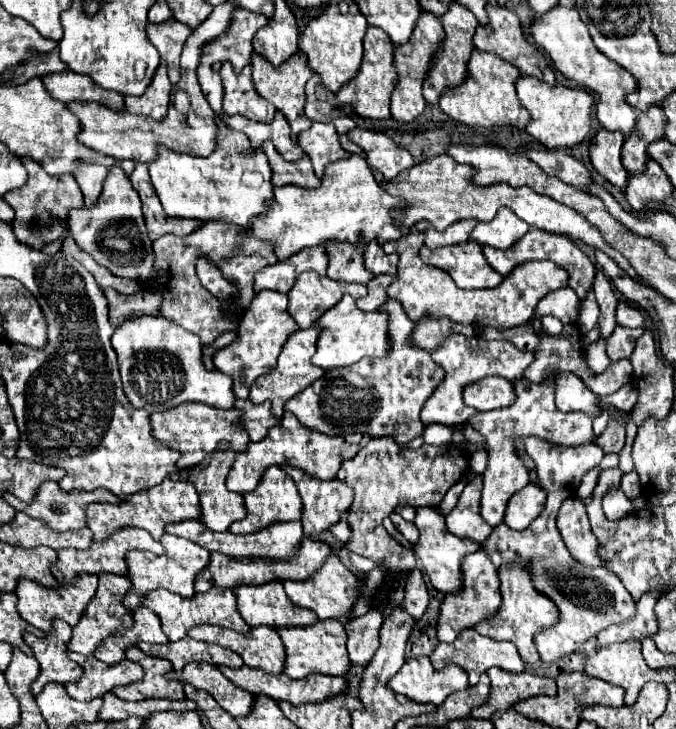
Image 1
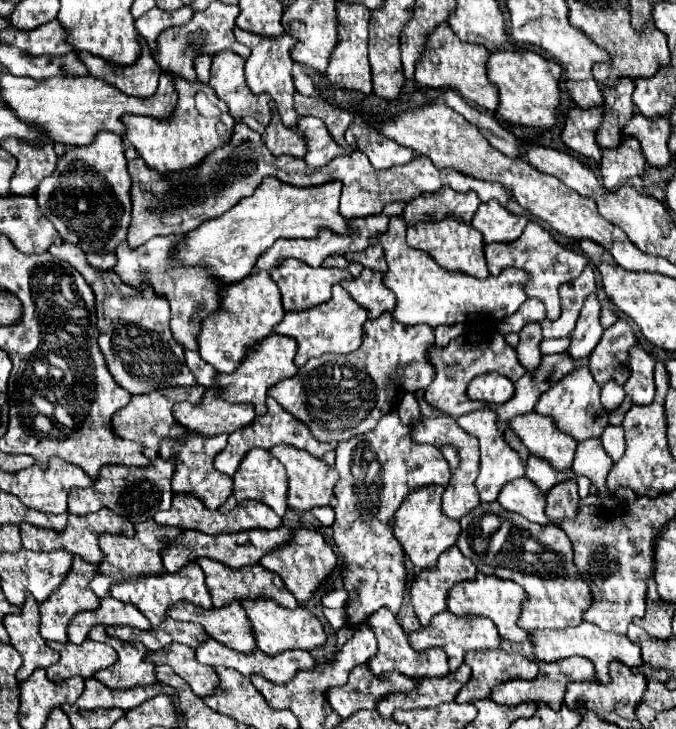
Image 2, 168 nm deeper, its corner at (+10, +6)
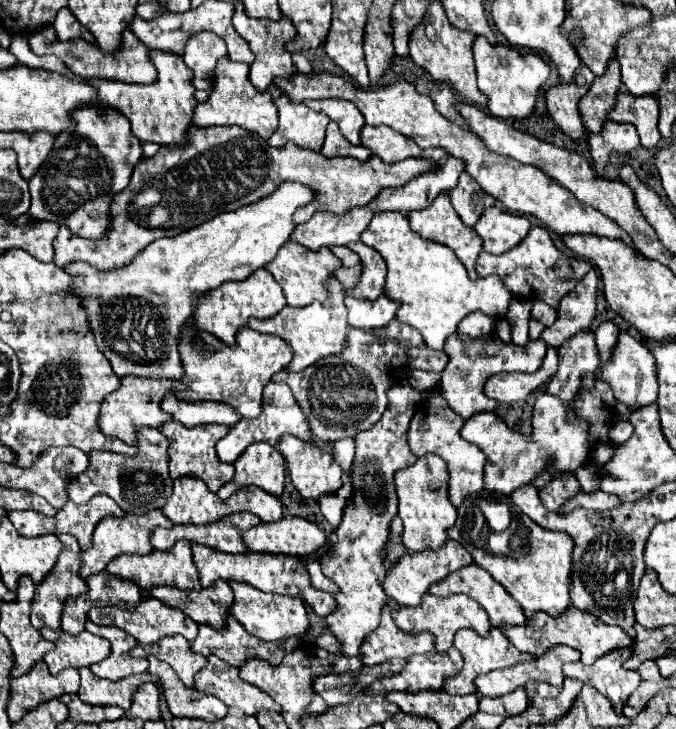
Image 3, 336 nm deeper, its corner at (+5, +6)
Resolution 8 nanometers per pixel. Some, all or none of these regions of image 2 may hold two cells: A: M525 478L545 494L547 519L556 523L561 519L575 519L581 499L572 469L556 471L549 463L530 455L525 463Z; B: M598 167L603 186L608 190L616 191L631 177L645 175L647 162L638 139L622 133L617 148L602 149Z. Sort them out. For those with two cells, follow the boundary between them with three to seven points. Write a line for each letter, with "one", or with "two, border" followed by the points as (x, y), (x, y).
A: two, border (575, 478), (571, 477), (556, 483), (545, 495)
B: one

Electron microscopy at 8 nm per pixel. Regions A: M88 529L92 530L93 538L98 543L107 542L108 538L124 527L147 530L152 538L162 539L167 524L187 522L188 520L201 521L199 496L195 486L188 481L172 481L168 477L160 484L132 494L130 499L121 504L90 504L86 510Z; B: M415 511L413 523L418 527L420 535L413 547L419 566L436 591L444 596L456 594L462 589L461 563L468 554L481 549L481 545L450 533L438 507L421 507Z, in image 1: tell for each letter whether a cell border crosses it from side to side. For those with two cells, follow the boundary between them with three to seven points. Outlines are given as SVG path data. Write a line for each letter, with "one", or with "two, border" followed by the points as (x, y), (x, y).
A: one
B: one

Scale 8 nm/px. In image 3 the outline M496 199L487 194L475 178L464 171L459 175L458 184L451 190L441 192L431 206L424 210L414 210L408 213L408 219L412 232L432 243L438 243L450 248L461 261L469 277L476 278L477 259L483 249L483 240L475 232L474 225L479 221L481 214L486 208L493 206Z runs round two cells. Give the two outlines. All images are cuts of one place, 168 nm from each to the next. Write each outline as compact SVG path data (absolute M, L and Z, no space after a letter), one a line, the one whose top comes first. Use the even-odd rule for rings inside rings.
M467 171L459 175L458 184L448 190L447 195L451 197L451 204L459 219L470 227L474 227L483 211L496 202Z
M447 191L441 192L431 206L424 210L414 210L407 214L412 232L421 236L425 240L430 240L432 243L438 243L450 248L451 251L461 261L469 277L476 278L478 272L476 270L477 259L483 249L483 240L475 232L474 227L466 226L459 219L459 214L451 204L451 197L447 195Z

